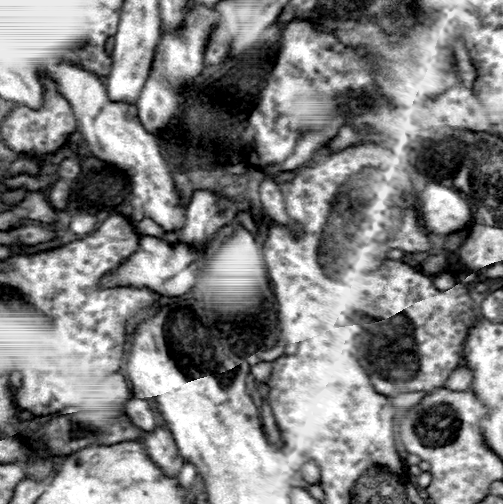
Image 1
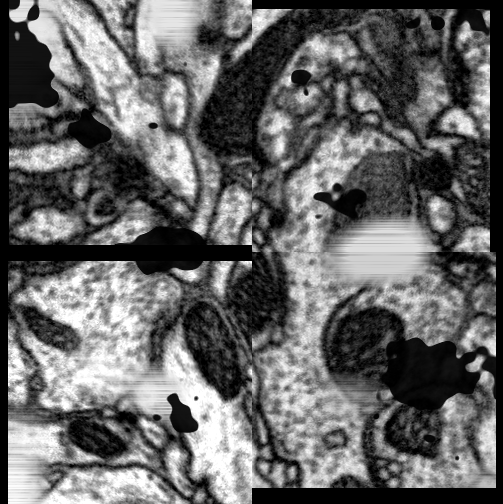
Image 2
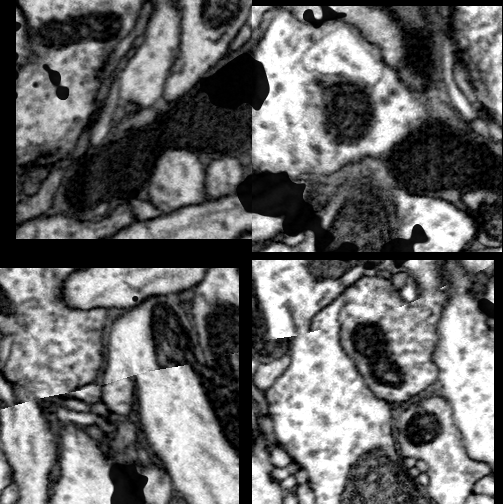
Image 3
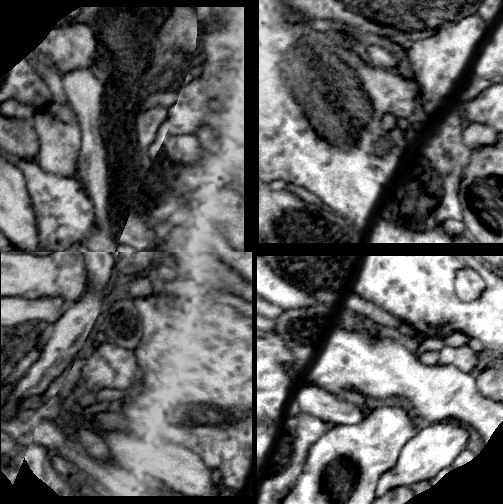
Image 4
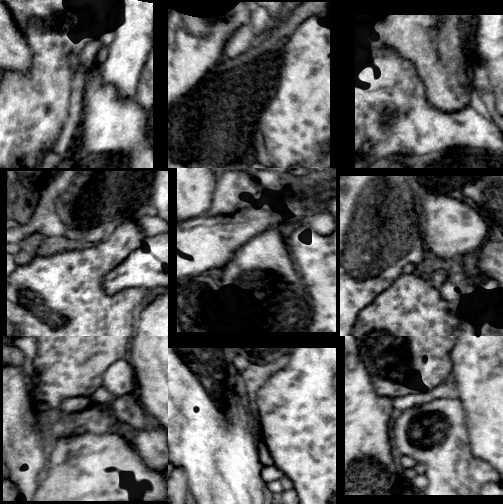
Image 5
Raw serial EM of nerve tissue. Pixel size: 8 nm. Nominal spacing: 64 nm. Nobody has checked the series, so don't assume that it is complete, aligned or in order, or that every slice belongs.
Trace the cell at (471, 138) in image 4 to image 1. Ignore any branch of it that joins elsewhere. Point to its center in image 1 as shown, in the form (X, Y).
(462, 379)

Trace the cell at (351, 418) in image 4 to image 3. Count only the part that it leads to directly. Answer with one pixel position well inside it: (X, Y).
(156, 488)

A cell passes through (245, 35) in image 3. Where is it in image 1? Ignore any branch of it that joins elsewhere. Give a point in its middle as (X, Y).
(225, 33)

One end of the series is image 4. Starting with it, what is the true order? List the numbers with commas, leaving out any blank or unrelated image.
4, 2, 1, 5, 3

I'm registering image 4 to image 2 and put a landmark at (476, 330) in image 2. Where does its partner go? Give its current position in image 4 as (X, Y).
(471, 110)

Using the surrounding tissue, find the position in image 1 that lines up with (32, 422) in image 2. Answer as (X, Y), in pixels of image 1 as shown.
(7, 428)

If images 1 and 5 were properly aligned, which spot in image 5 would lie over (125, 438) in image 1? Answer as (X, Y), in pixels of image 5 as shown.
(117, 429)

